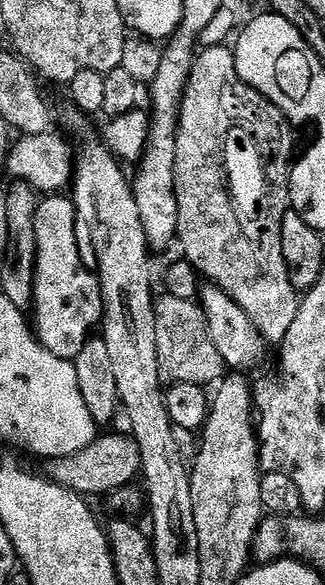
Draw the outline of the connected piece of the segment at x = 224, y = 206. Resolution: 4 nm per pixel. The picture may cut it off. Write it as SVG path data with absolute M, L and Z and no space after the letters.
M227 44L201 48L196 62L192 68L192 74L188 80L188 86L184 97L180 100L180 129L176 132L176 198L178 199L178 246L182 252L183 260L189 261L196 272L205 282L216 285L229 297L246 315L250 315L250 323L264 336L269 346L279 346L286 339L286 331L294 324L294 315L300 306L295 287L290 283L290 275L286 267L286 259L282 255L282 219L290 212L290 194L288 192L288 178L292 157L292 125L287 121L285 110L279 109L274 103L270 103L258 91L254 91L238 75L235 52Z

